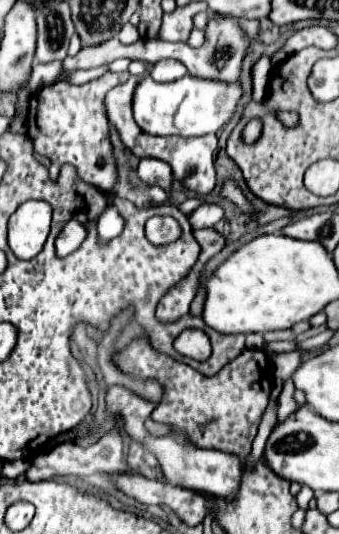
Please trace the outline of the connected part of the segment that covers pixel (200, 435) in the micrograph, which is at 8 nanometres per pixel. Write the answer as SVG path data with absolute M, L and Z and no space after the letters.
M145 341L131 343L117 355L117 365L135 377L157 379L165 393L161 403L151 413L158 423L169 423L177 433L189 435L191 443L201 449L219 449L237 453L243 461L251 451L261 417L269 405L271 393L271 363L263 351L243 351L237 359L227 363L217 375L205 377L185 363L173 361L169 355L157 353Z

